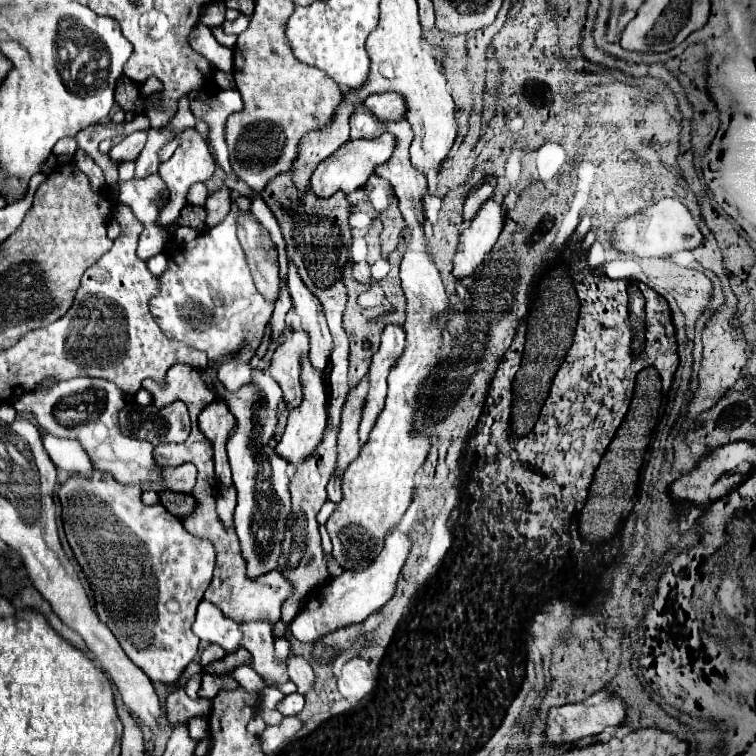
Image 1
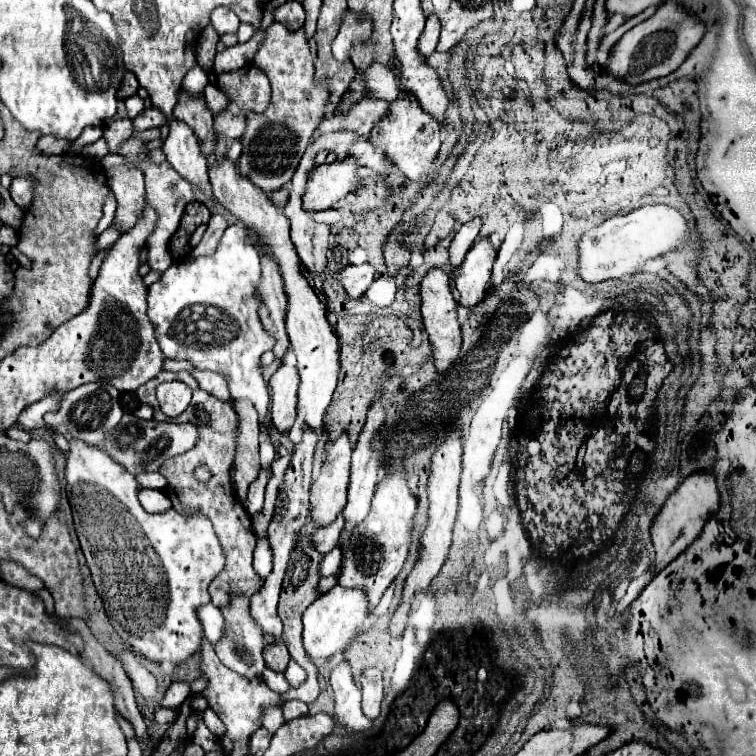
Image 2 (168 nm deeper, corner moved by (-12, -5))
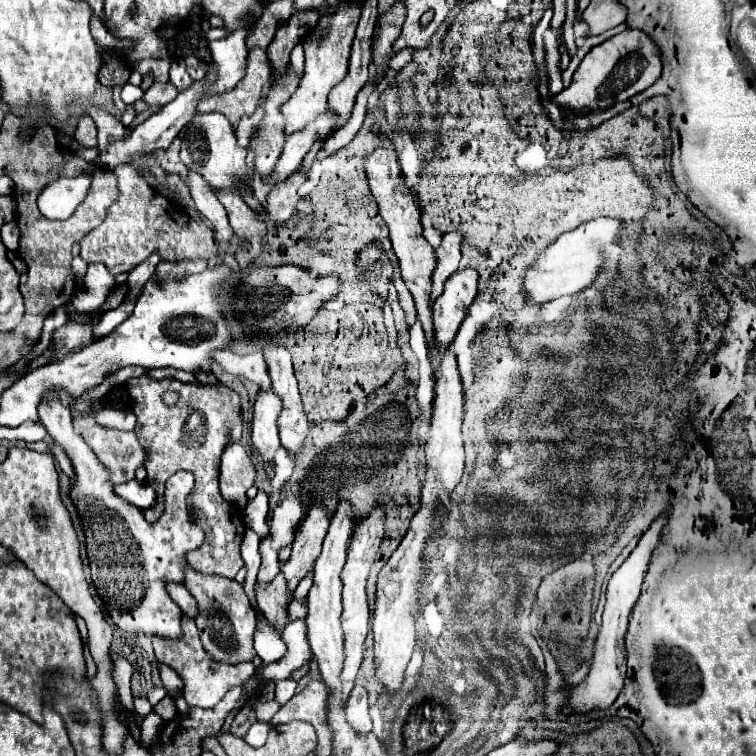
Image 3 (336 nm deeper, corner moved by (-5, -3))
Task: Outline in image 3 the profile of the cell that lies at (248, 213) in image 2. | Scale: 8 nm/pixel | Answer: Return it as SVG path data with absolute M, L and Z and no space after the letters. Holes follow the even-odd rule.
M207 112L195 116L179 134L181 138L181 160L187 168L201 174L213 188L231 188L237 184L253 182L253 174L247 168L247 150L237 144L231 122L221 112Z

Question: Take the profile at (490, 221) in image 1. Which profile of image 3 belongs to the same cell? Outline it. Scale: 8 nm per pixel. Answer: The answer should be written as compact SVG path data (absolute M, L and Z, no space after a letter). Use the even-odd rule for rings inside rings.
M471 268L459 270L447 280L443 294L433 302L433 332L435 346L439 350L451 344L475 296L477 296L475 270Z

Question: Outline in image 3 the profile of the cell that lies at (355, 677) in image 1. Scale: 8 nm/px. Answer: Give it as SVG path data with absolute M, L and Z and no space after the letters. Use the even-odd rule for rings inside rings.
M355 686L351 692L351 698L345 708L345 716L349 726L357 734L371 732L371 716L369 716L369 704L367 704L367 690L363 686Z

